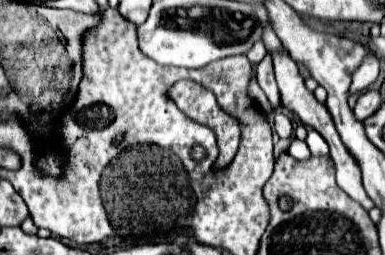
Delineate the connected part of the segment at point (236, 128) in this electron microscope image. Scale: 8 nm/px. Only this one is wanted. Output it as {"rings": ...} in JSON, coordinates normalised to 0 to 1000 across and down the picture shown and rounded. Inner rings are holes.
{"rings":[[[468,314],[457,322],[439,349],[436,376],[452,392],[452,408],[457,408],[478,447],[488,447],[499,471],[509,471],[509,478],[519,478],[519,486],[545,494],[545,502],[561,518],[566,573],[571,573],[571,612],[566,612],[566,627],[561,627],[561,643],[556,643],[556,667],[582,667],[582,659],[603,635],[603,620],[613,612],[613,596],[618,596],[629,486],[618,486],[613,463],[597,455],[592,439],[564,424],[564,400],[558,396],[553,365],[499,314]]]}

